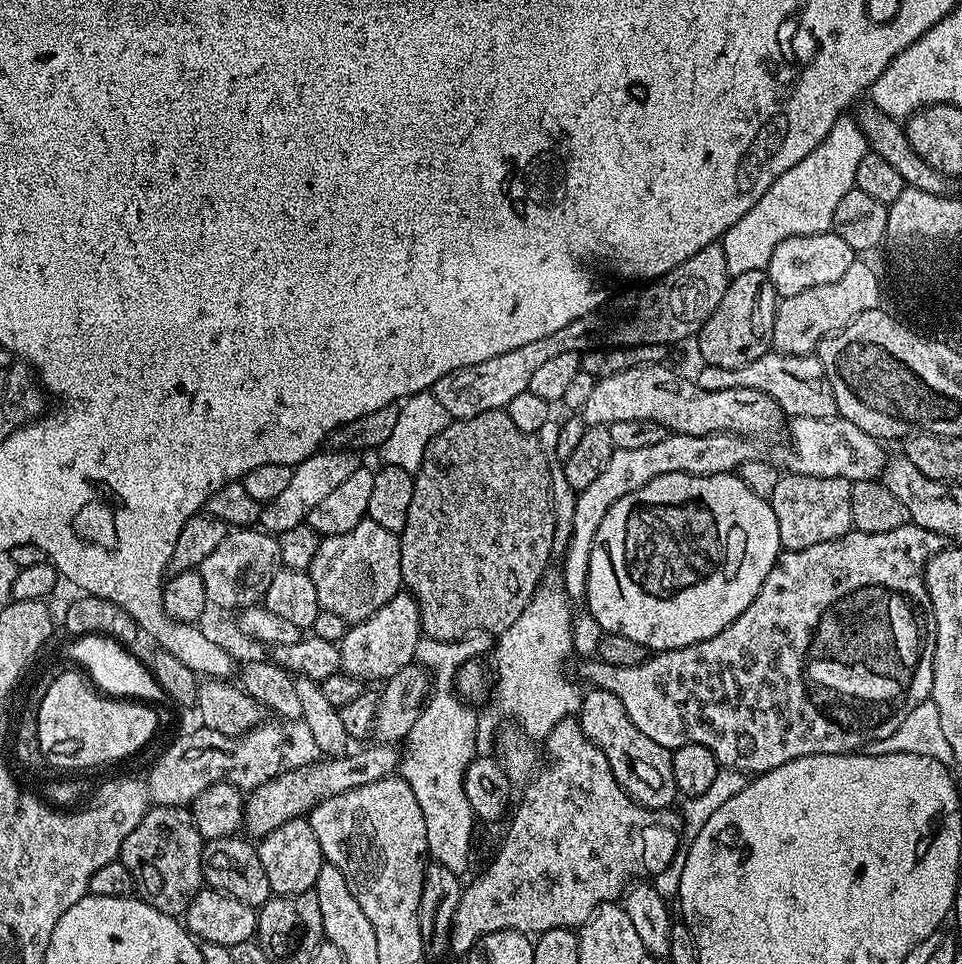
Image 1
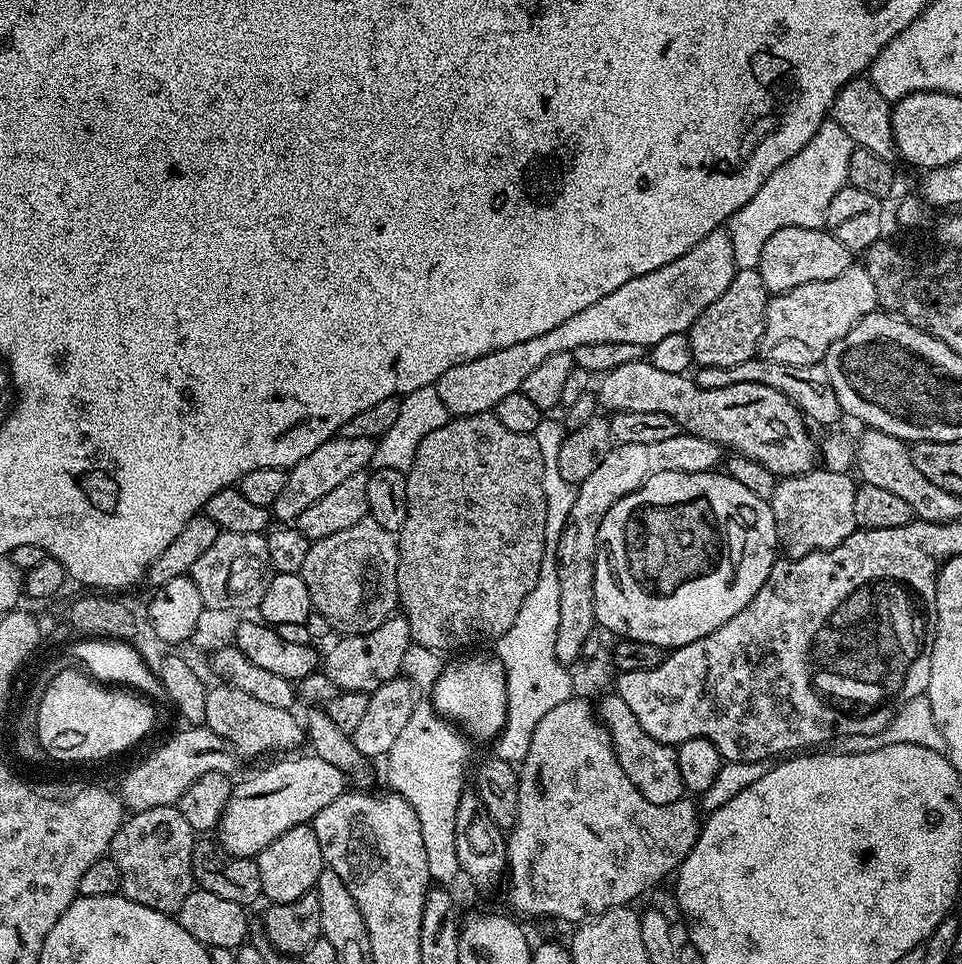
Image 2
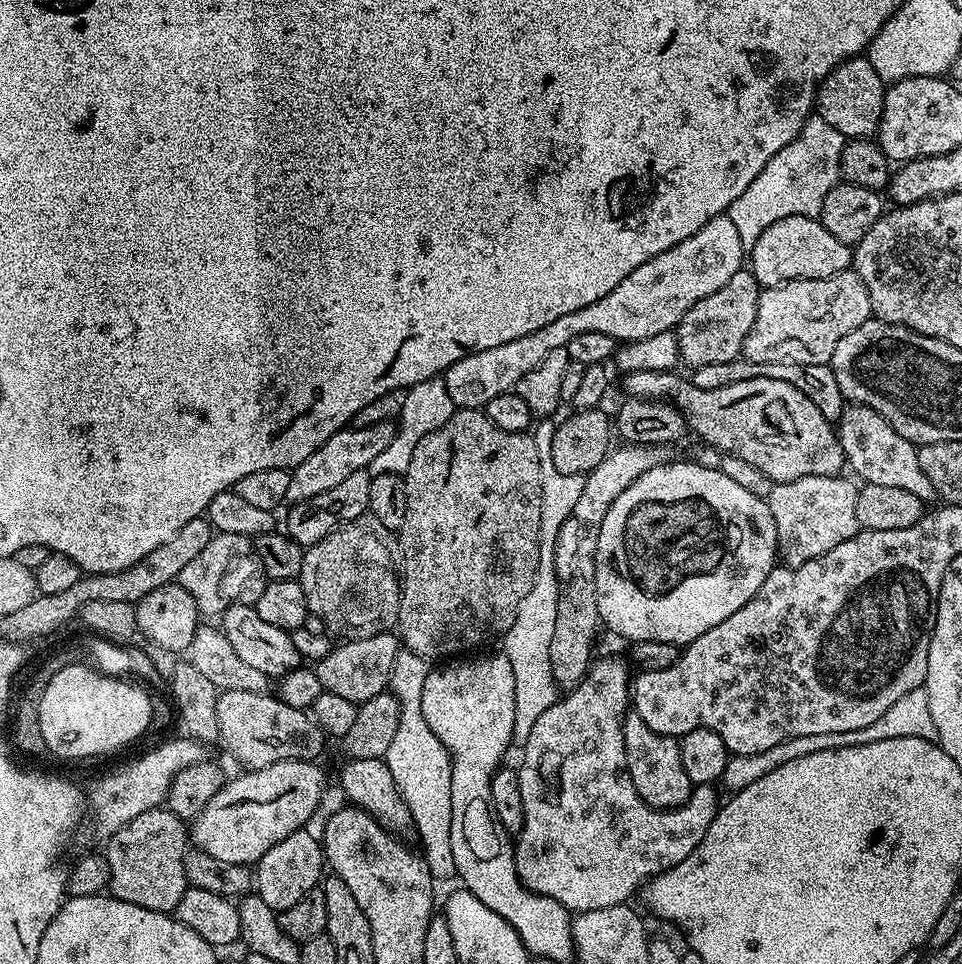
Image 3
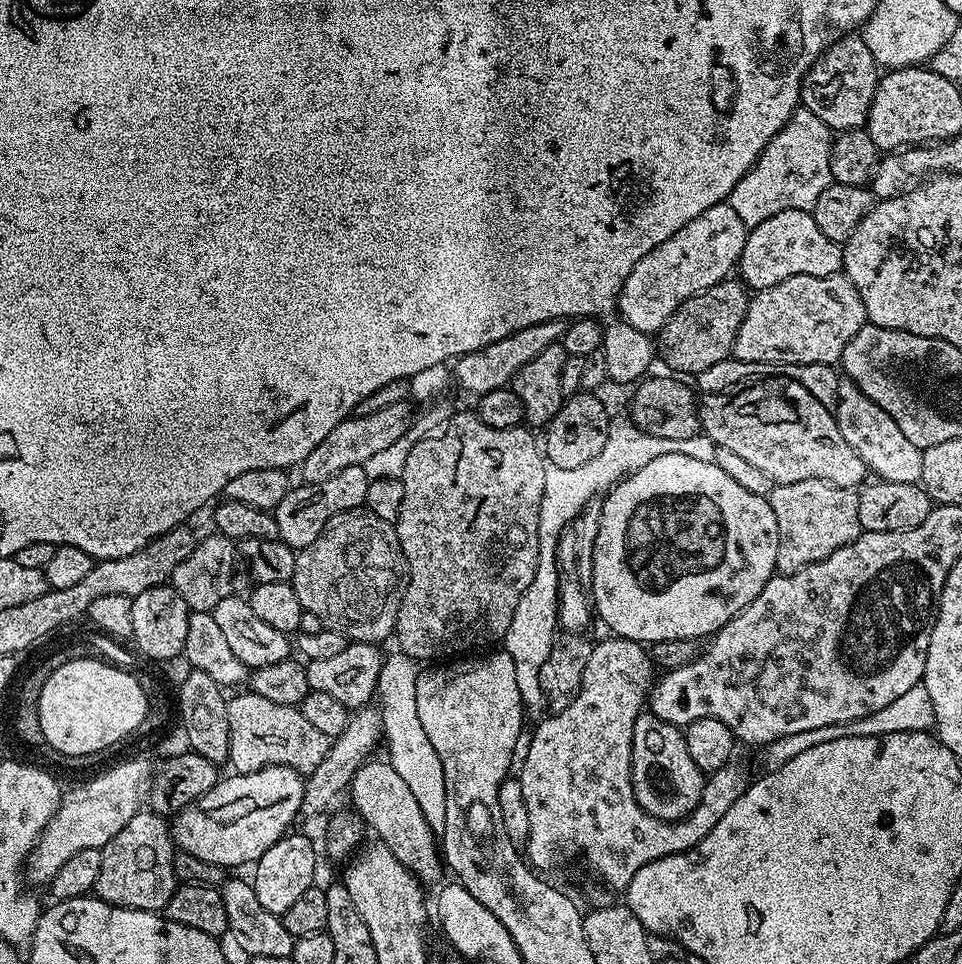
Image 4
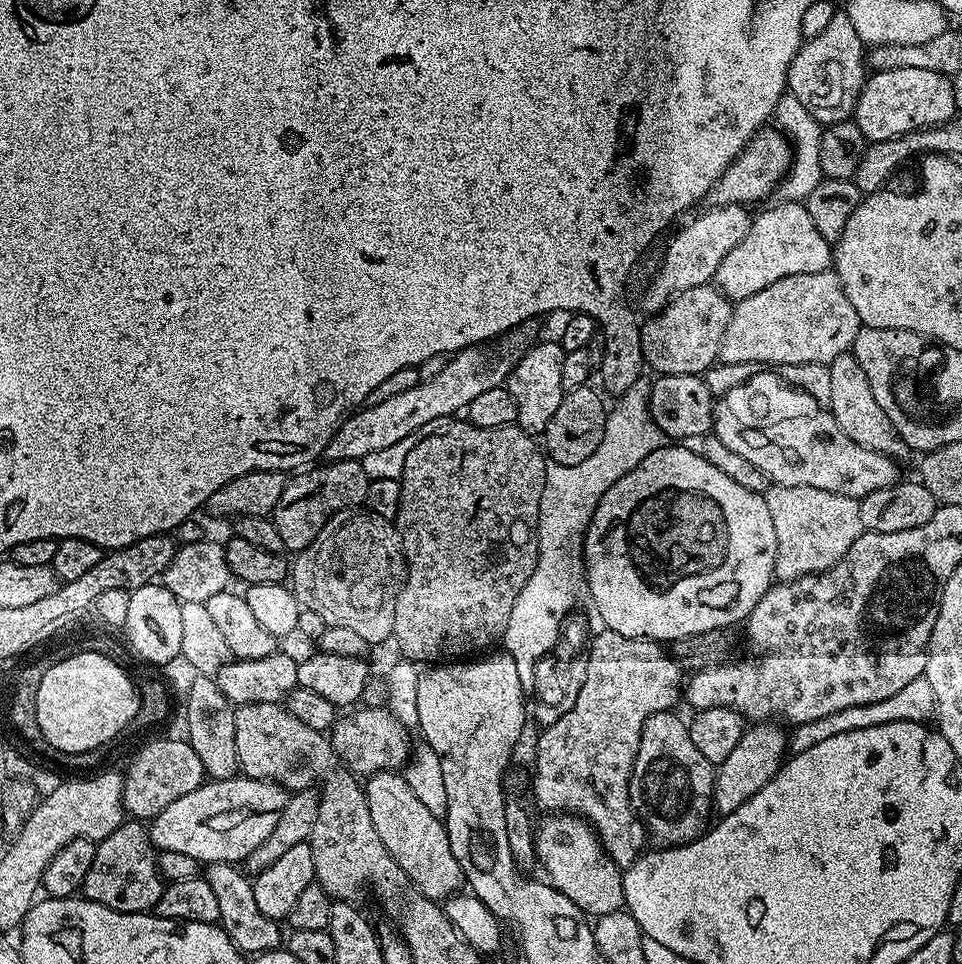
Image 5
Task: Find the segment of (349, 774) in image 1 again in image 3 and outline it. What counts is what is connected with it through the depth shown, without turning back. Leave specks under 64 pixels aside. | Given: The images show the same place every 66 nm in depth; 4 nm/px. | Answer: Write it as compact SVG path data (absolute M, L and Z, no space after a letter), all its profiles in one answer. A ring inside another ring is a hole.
M279 760L229 779L190 824L190 840L218 862L255 865L282 838L301 831L324 796L324 772L311 760Z

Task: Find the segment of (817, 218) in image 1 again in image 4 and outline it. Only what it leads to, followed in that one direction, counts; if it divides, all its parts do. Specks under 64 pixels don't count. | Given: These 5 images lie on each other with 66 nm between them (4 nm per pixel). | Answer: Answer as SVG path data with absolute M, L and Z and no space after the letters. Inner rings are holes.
M804 107L797 108L791 122L764 148L756 164L734 186L730 203L732 209L742 218L745 226L753 228L782 210L809 211L822 190L833 183L830 174L830 150L834 133L825 122L810 114Z

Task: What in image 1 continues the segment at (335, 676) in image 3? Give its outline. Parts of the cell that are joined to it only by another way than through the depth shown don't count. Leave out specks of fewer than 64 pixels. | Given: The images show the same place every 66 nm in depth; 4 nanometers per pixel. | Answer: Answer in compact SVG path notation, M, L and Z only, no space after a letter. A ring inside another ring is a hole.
M397 592L386 606L374 610L370 618L351 625L344 637L339 637L340 671L345 676L353 676L361 682L389 680L402 666L415 661L415 647L422 637L418 602L407 592Z

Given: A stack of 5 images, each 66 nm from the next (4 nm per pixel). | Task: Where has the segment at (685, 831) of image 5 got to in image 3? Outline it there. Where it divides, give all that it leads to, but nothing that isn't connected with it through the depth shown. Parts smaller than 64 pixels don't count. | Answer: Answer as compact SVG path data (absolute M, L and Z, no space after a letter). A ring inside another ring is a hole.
M635 710L629 711L624 717L623 726L628 773L634 782L634 790L638 790L640 797L651 808L679 808L687 805L693 795L694 785L682 766L679 743L673 737L650 730Z

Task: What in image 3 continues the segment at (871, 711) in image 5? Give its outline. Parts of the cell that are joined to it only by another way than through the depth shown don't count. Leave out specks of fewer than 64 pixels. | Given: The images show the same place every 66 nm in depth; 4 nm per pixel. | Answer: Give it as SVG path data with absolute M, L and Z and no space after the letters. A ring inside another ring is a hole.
M923 686L910 690L910 694L902 694L882 718L870 722L870 726L862 726L862 730L854 730L846 734L810 734L802 738L790 738L786 742L778 742L778 746L770 746L770 750L762 750L762 754L749 756L729 755L722 784L728 787L729 793L741 792L750 782L758 782L758 778L778 770L778 766L786 766L786 762L794 762L794 758L806 758L806 754L818 754L818 750L835 750L846 746L858 746L868 742L882 742L882 738L926 738L938 741L938 726L934 726L934 718L930 715L930 698Z

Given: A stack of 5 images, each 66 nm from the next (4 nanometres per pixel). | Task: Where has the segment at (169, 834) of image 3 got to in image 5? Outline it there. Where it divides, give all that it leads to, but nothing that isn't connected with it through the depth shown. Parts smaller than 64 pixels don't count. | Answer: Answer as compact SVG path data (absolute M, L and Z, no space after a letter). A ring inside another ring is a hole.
M125 822L114 834L96 844L94 862L82 885L83 899L93 900L110 910L119 912L146 912L155 909L164 893L165 879L156 865L158 852L148 838L148 829L140 822Z

